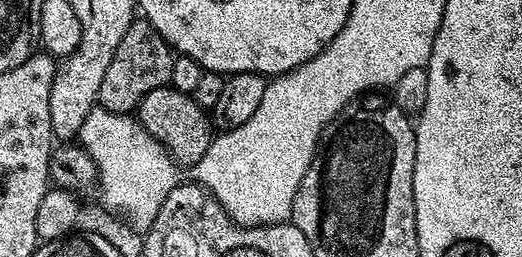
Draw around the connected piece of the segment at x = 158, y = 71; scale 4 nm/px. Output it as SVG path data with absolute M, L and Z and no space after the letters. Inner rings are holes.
M134 18L131 26L127 26L127 34L123 34L123 42L119 42L119 50L115 50L115 58L111 58L111 66L107 66L107 74L103 78L101 89L97 95L100 107L112 112L132 113L148 92L169 84L174 55L169 43L159 34L159 30L155 30L155 26L151 26L149 20Z

